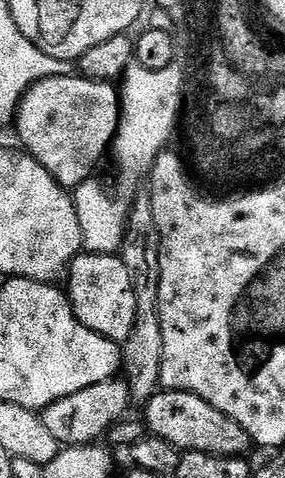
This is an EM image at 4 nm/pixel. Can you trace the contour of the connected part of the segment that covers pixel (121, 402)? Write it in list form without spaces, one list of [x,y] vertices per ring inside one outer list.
[[[115,378],[99,384],[90,384],[88,390],[68,394],[68,398],[52,402],[41,413],[41,418],[59,445],[93,444],[101,441],[115,424],[125,421],[129,408],[132,408],[129,383],[125,379]]]

